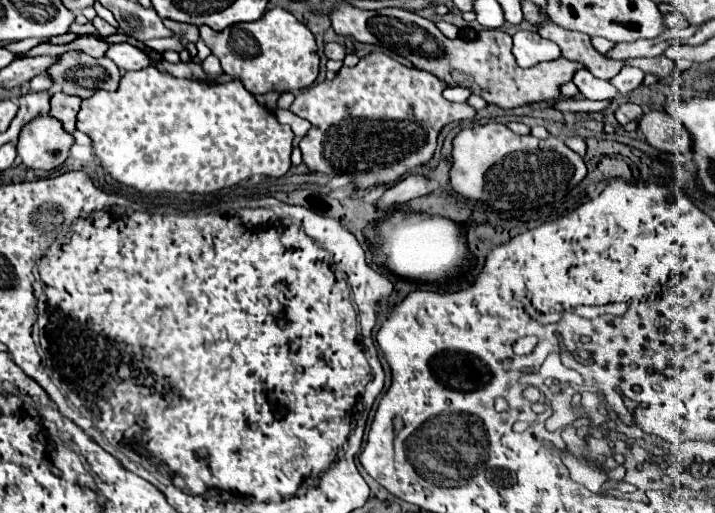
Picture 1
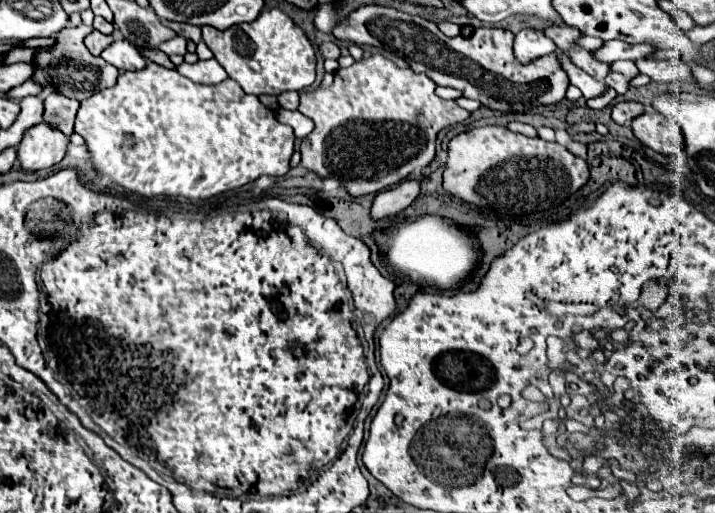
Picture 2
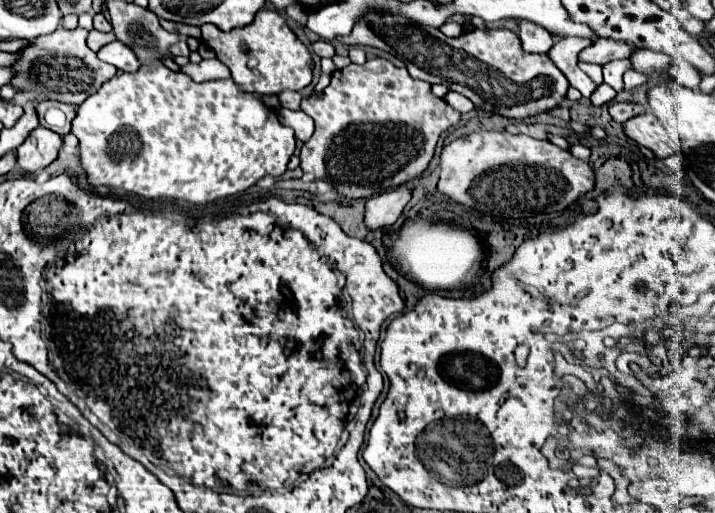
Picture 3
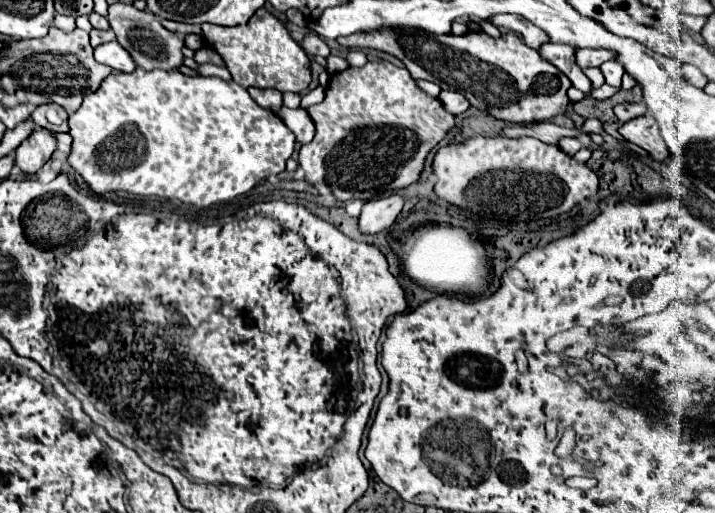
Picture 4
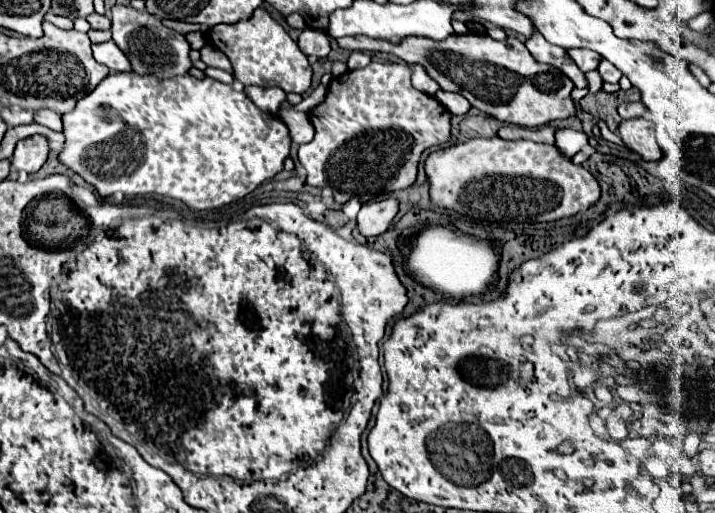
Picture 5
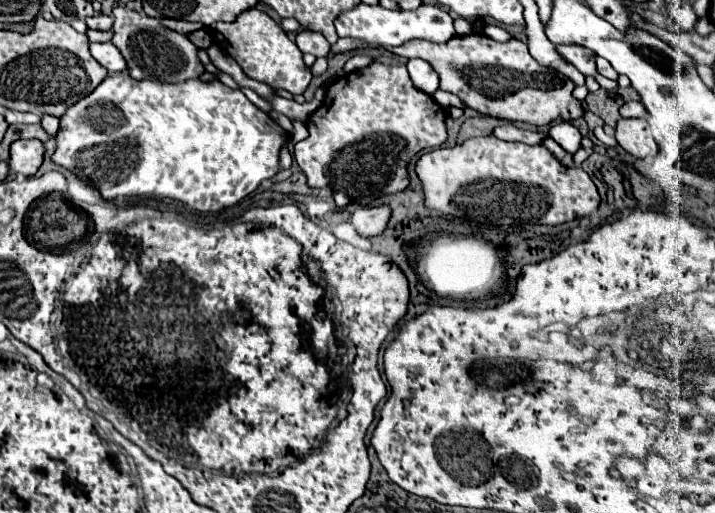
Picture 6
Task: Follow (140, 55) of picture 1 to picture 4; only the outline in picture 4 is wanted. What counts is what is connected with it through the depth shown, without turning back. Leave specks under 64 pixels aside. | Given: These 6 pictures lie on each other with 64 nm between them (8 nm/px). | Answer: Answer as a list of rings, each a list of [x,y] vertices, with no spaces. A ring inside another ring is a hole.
[[[116,40],[98,46],[94,50],[94,58],[100,64],[108,64],[110,68],[120,70],[120,72],[134,72],[136,70],[136,64],[134,64],[132,56],[124,48],[120,48],[120,44]]]

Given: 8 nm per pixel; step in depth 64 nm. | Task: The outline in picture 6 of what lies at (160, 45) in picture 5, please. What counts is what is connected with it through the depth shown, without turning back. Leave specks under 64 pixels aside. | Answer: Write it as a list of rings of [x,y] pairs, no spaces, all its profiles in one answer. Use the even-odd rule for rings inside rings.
[[[124,6],[114,8],[114,26],[112,26],[112,44],[122,52],[122,56],[128,62],[128,74],[132,78],[142,80],[160,80],[160,82],[182,82],[188,78],[198,78],[204,72],[204,66],[200,64],[196,52],[198,48],[188,40],[188,36],[178,34],[162,24],[156,24],[150,16],[144,12],[134,12]]]

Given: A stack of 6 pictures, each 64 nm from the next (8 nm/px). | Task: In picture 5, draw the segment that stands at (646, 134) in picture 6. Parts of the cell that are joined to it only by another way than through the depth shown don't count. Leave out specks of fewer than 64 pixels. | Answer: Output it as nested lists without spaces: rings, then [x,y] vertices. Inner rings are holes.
[[[632,118],[632,120],[622,120],[618,128],[620,138],[626,142],[626,146],[634,152],[638,152],[644,160],[660,160],[662,150],[656,142],[654,134],[654,124],[646,118]]]

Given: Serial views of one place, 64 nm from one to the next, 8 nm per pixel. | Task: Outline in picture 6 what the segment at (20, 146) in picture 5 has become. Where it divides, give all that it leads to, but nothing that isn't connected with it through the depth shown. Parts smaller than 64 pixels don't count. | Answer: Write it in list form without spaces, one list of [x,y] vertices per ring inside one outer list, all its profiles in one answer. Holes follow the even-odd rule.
[[[36,138],[32,140],[16,140],[10,148],[10,170],[16,174],[34,176],[44,160],[44,144]]]

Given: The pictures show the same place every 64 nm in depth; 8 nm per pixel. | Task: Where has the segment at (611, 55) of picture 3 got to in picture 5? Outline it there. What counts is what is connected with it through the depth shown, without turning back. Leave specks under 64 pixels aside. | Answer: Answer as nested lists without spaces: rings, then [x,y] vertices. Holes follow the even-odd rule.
[[[572,48],[568,50],[570,58],[576,62],[576,66],[582,70],[582,72],[588,72],[588,70],[596,70],[602,56],[598,52],[592,52],[592,50],[580,50],[580,48]]]

